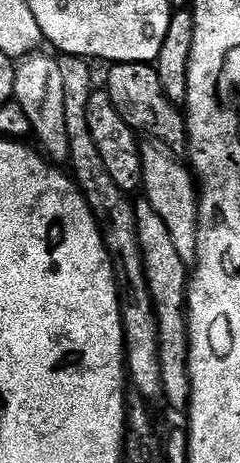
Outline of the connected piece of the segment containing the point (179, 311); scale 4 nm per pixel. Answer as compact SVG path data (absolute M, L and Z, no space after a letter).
M146 197L134 200L137 217L137 237L145 261L145 273L149 281L151 296L155 301L155 313L159 318L159 360L163 377L163 396L175 411L186 412L191 406L191 334L187 328L187 284L189 282L188 264L181 261L173 245L169 228Z

